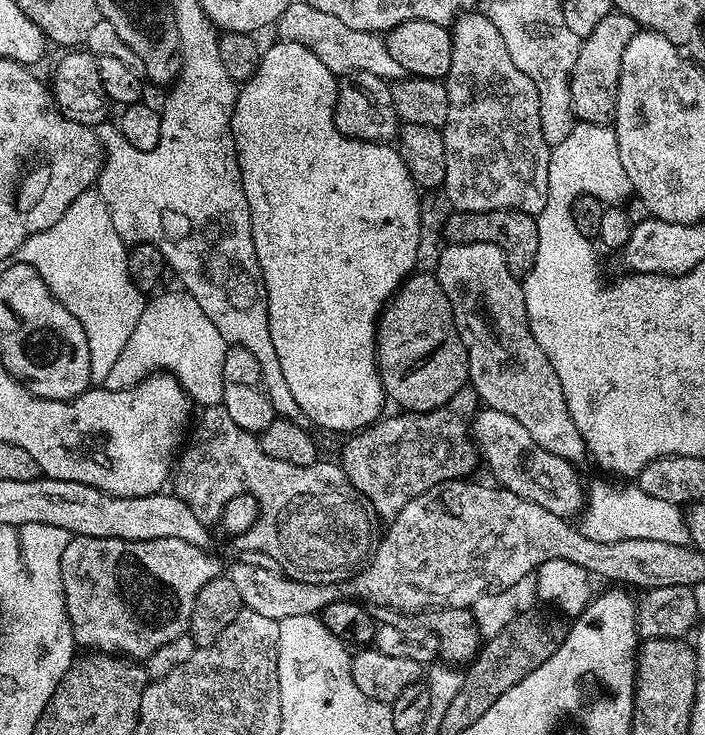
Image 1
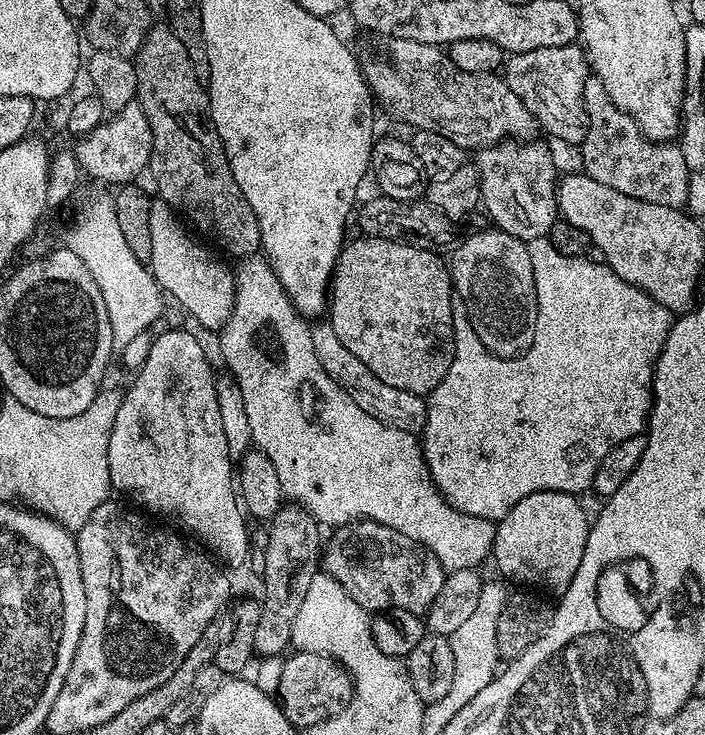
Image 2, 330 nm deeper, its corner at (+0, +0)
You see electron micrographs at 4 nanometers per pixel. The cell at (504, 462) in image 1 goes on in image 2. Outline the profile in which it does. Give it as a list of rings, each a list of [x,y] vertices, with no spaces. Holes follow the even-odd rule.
[[[316,322],[311,325],[314,354],[318,354],[318,362],[322,362],[322,370],[328,377],[354,401],[359,408],[366,410],[370,418],[378,418],[386,426],[394,426],[394,430],[403,432],[423,433],[428,406],[425,397],[410,394],[410,390],[398,390],[398,386],[386,386],[370,366],[358,362],[342,342],[338,342],[338,334],[334,334],[331,323]],[[324,323],[324,324],[320,324]]]

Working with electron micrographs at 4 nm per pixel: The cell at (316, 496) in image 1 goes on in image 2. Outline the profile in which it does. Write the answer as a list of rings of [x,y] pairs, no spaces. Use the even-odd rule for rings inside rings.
[[[355,520],[352,524],[342,524],[335,529],[332,537],[327,537],[322,548],[322,568],[334,577],[348,593],[353,596],[369,613],[387,612],[389,608],[406,610],[417,614],[427,613],[428,607],[438,598],[438,590],[442,590],[442,582],[446,575],[444,567],[430,554],[430,550],[421,548],[406,534],[398,534],[398,530],[390,530],[390,526],[382,526],[382,522],[373,520]]]

